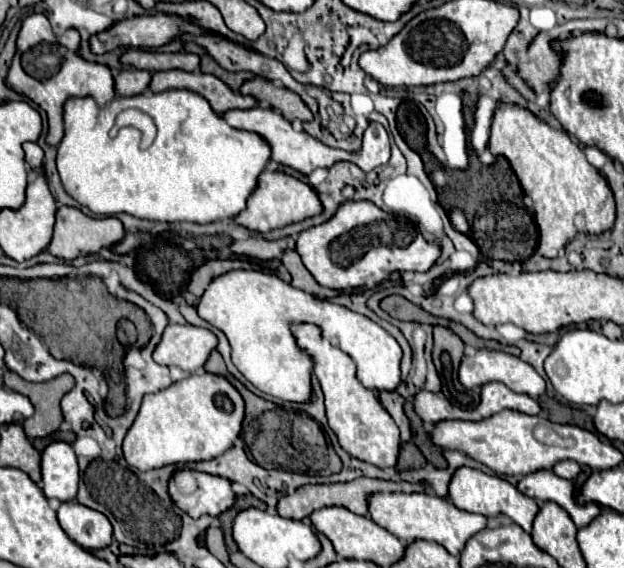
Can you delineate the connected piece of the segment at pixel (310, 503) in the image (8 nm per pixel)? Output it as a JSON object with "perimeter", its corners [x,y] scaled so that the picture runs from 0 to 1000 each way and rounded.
{"perimeter":[[[575,840],[569,847],[556,850],[534,850],[534,854],[486,854],[466,871],[454,871],[444,882],[444,903],[460,914],[489,914],[495,910],[505,896],[527,893],[527,889],[543,889],[553,893],[572,907],[588,907],[588,875],[604,864],[646,864],[646,868],[662,868],[662,864],[678,864],[675,854],[665,850],[630,850],[630,847],[614,847],[614,843],[588,843]]]}

